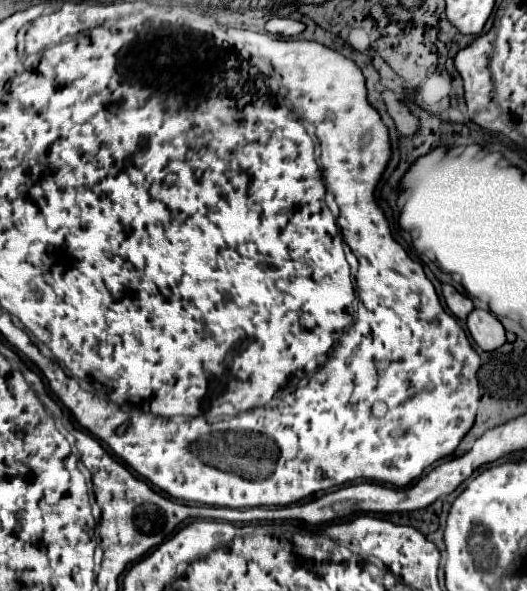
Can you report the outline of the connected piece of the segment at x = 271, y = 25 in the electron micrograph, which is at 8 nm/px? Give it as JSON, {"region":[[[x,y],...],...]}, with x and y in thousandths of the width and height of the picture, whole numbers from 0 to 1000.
{"region":[[[522,29],[522,32],[510,32],[503,39],[503,52],[514,56],[514,59],[529,59],[529,63],[560,63],[560,59],[579,52],[579,42],[571,36]]]}

